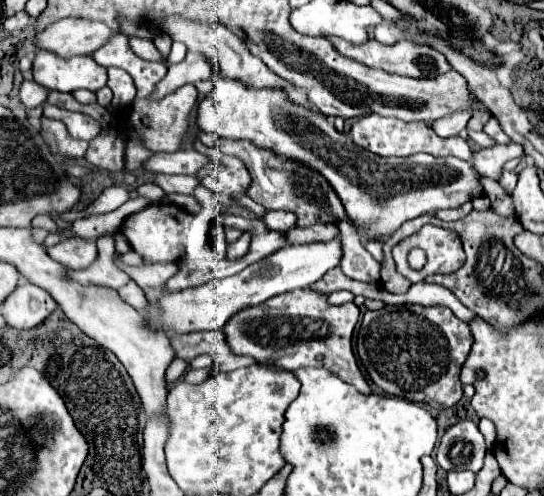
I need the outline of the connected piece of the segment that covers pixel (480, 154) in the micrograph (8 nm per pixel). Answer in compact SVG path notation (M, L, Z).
M517 143L497 144L491 148L482 148L474 153L473 169L483 177L497 179L503 171L503 165L509 159L521 157L521 155L523 155L523 149Z

